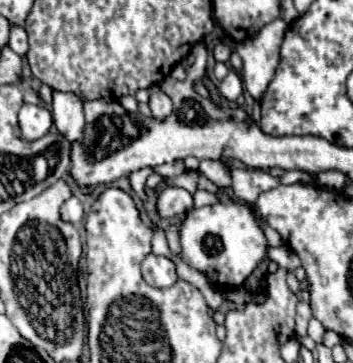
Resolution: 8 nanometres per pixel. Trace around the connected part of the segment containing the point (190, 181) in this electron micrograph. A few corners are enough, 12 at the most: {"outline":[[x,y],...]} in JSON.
{"outline":[[187,171],[185,175],[171,179],[177,187],[195,191],[197,173]]}

